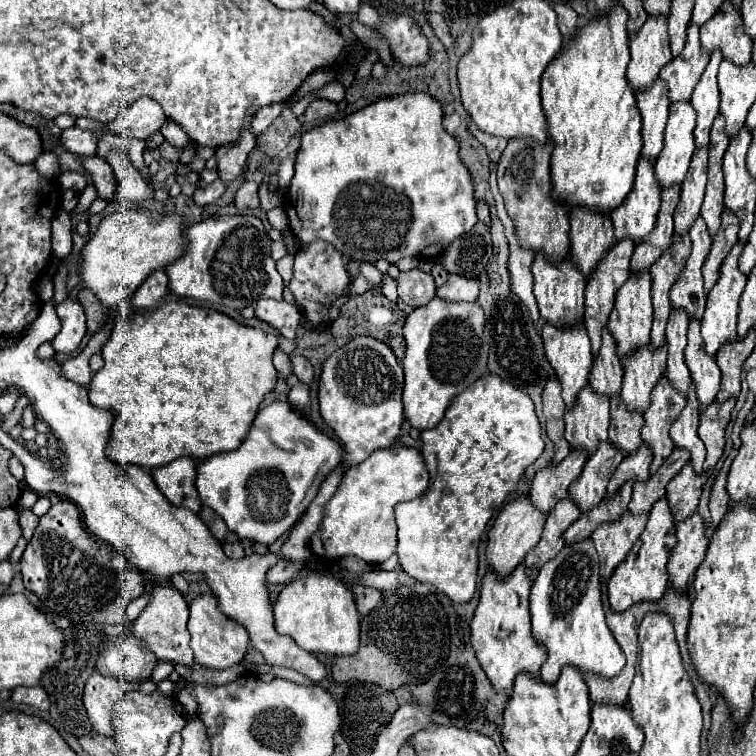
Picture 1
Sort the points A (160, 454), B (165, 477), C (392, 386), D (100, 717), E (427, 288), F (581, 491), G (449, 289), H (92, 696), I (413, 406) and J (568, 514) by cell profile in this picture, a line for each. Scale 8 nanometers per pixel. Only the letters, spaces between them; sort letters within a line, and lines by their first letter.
A
B
C
D H
E
F
G
I
J

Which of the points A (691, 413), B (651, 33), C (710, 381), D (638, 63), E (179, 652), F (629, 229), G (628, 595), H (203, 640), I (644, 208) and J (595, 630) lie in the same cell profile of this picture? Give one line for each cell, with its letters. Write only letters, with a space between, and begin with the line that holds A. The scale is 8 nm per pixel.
A
B D
C
E
F I
G
H
J

